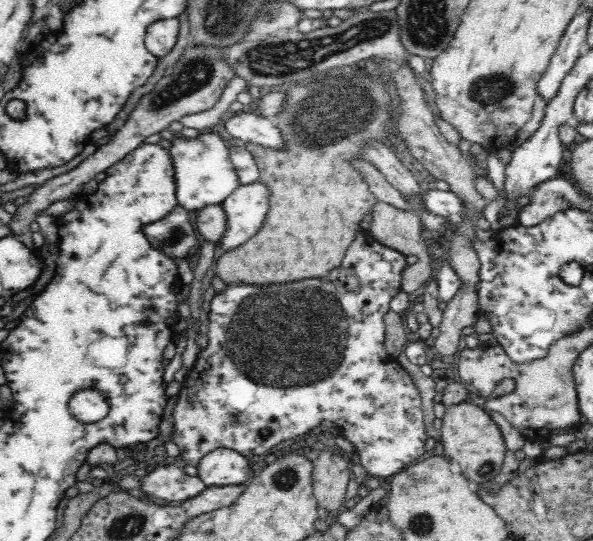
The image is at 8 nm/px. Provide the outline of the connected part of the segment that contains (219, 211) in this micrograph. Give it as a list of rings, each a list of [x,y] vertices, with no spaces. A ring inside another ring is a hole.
[[[222,204],[207,205],[193,214],[193,226],[206,241],[219,245],[220,238],[224,236],[226,227],[228,227],[228,220]]]

